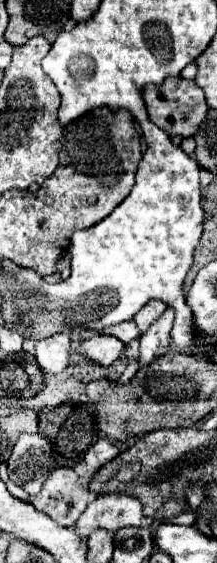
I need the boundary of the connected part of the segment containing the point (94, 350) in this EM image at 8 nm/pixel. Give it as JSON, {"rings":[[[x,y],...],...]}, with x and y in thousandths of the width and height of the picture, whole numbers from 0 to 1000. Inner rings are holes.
{"rings":[[[419,593],[419,600],[382,604],[364,611],[364,629],[456,650],[502,650],[521,647],[567,622],[567,607],[539,604],[530,597],[484,597],[484,593]]]}

